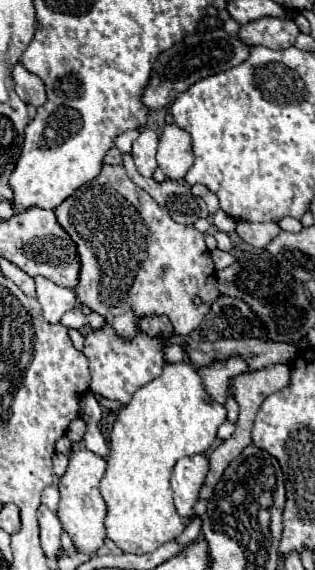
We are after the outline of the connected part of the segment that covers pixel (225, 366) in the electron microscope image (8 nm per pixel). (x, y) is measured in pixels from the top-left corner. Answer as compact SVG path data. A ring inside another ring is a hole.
M230 358L228 362L214 362L212 366L208 368L200 368L200 376L204 380L204 386L208 390L208 394L216 400L216 402L222 402L222 396L224 396L224 388L228 388L228 378L232 376L238 376L240 372L248 370L246 362L242 358Z

